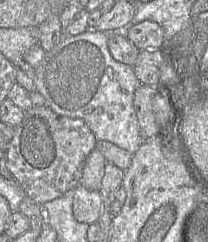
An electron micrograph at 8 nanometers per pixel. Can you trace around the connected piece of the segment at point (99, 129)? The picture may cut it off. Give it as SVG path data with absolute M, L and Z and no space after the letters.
M88 29L74 36L64 36L50 51L45 52L38 43L24 56L24 60L35 69L36 90L46 99L47 106L59 115L83 120L97 140L111 142L134 154L144 142L133 106L133 96L141 82L133 67L113 58L108 47L108 34Z

